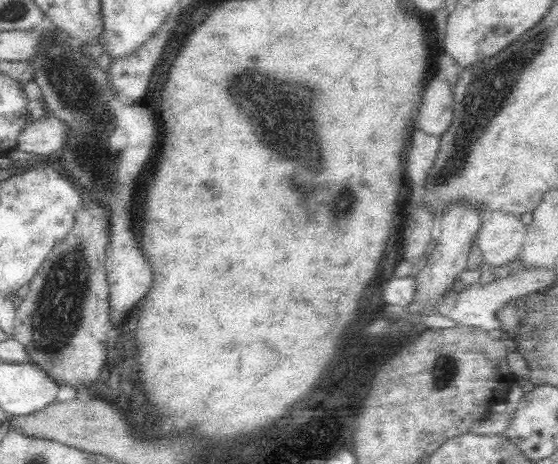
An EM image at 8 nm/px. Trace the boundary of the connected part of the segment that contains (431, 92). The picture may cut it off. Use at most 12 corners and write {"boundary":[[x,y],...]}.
{"boundary":[[427,81],[413,127],[441,137],[453,119],[454,93]]}

